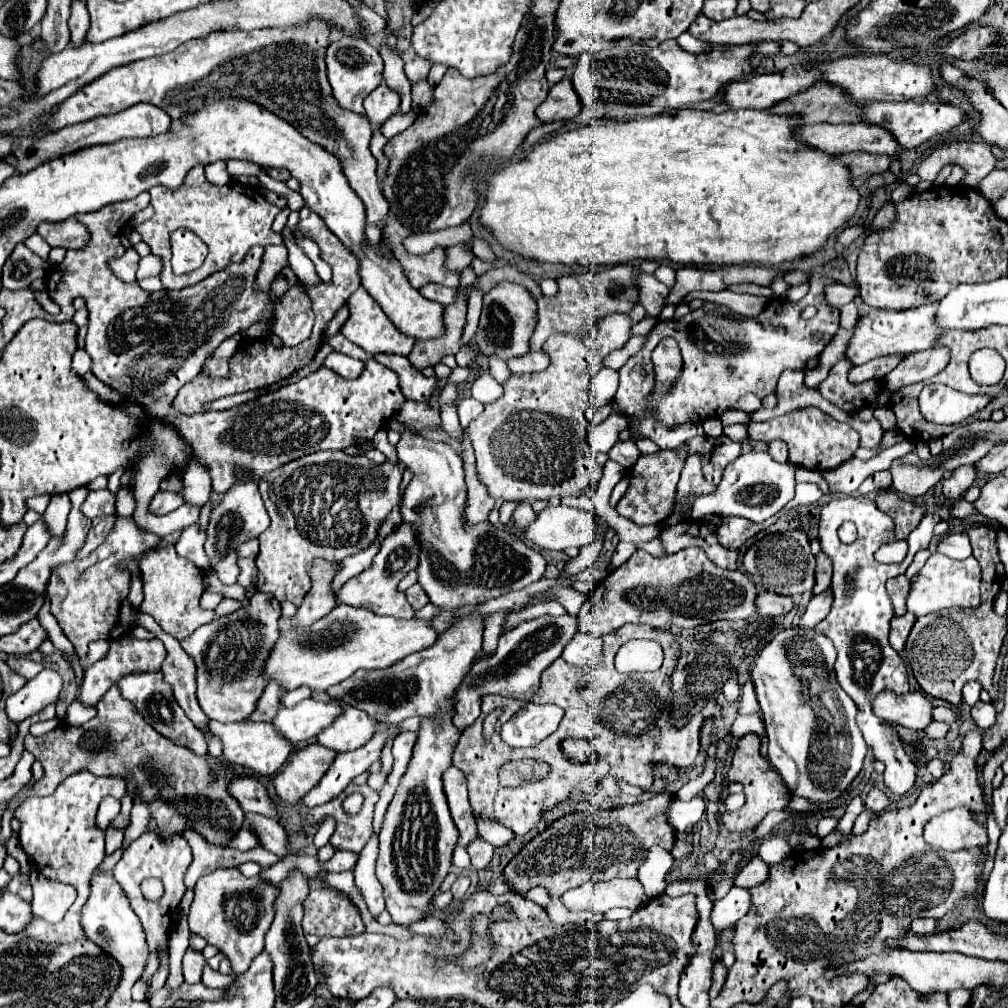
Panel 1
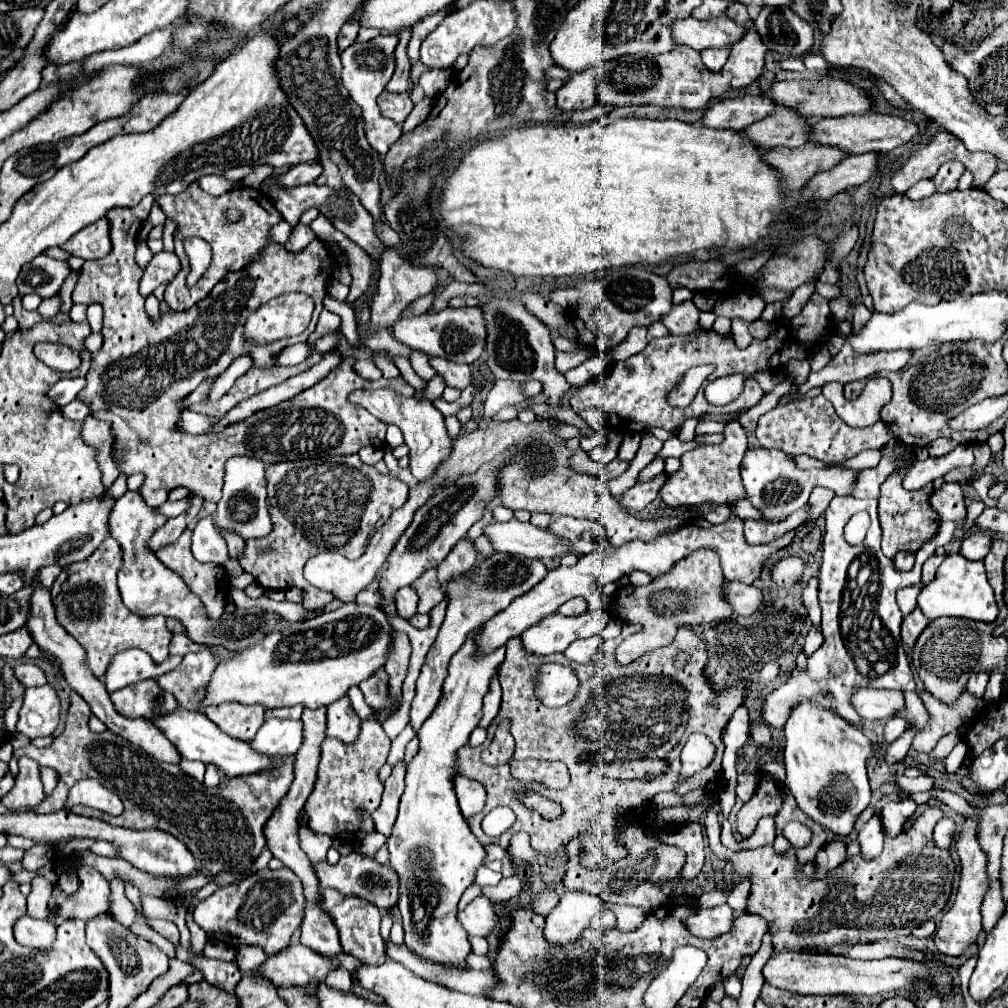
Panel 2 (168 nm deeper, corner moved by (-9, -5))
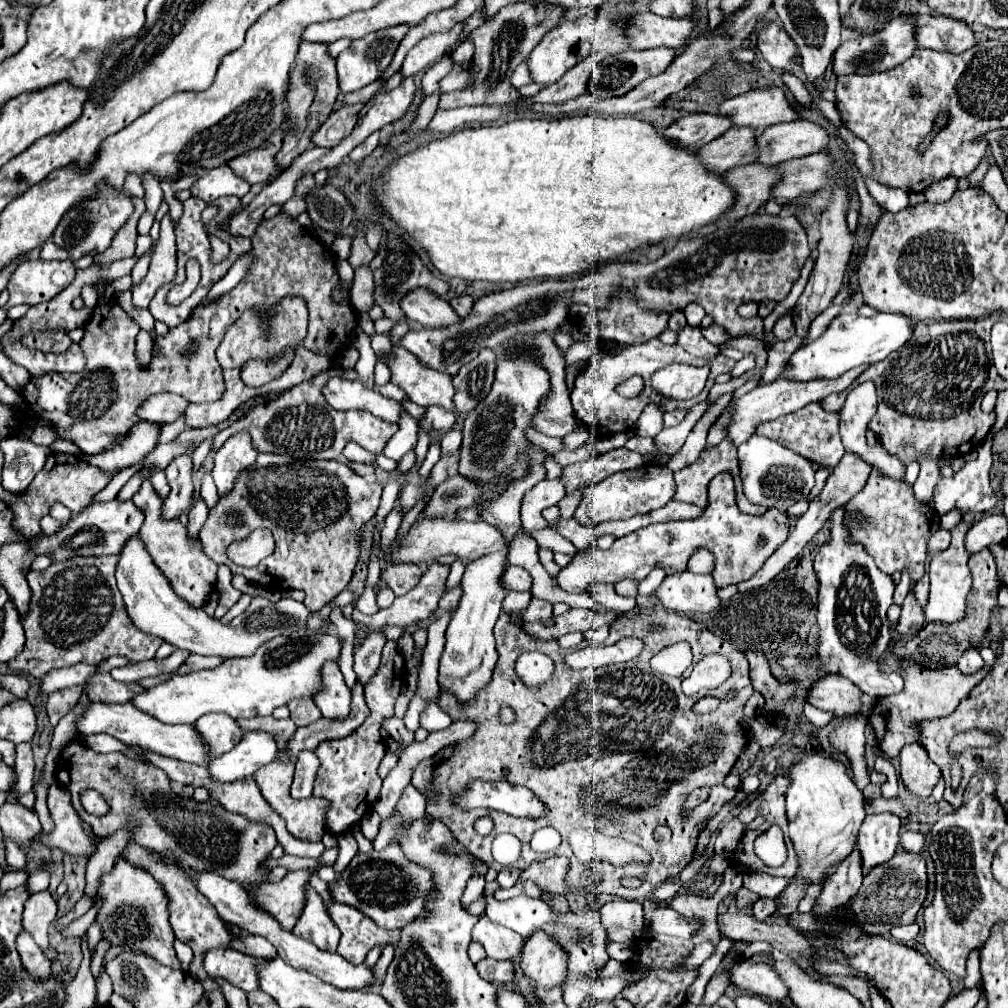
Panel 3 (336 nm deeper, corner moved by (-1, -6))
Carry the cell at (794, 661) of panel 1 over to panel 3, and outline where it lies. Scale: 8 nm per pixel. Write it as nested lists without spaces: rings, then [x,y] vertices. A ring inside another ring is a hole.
[[[807,754],[801,762],[797,762],[791,768],[791,786],[787,790],[787,818],[789,818],[789,838],[795,846],[797,852],[797,872],[793,878],[805,880],[807,884],[819,884],[839,860],[845,860],[847,854],[851,854],[855,842],[857,842],[857,832],[859,826],[865,818],[863,810],[863,794],[861,790],[853,784],[847,766],[831,756],[823,754]]]

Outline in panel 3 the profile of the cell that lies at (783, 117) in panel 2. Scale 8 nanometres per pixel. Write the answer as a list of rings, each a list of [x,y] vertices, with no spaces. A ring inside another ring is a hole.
[[[729,128],[723,136],[697,150],[699,162],[711,174],[723,174],[735,166],[749,164],[755,156],[755,132],[751,128]]]

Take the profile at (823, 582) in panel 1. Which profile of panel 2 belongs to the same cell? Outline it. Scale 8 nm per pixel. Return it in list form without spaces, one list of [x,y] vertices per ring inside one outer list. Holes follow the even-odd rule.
[[[813,625],[805,637],[805,643],[803,643],[803,651],[807,653],[807,657],[823,643],[823,633],[821,633],[821,627],[819,625]]]

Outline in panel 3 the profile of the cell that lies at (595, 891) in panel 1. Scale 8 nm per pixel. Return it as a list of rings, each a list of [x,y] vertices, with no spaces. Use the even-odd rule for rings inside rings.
[[[537,932],[527,940],[521,954],[521,970],[533,982],[533,988],[555,988],[561,986],[567,976],[567,954],[543,932]]]

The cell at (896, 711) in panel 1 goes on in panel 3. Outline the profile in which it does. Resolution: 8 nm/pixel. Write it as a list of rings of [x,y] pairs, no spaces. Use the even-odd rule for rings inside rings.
[[[823,676],[811,684],[807,702],[819,710],[835,712],[835,718],[845,718],[857,714],[861,708],[859,688],[843,676]]]

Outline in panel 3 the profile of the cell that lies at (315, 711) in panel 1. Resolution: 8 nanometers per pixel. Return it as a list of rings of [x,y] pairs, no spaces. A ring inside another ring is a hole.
[[[247,732],[241,742],[223,756],[209,762],[209,776],[219,782],[235,782],[251,776],[257,768],[269,764],[277,754],[277,742],[265,732]]]

